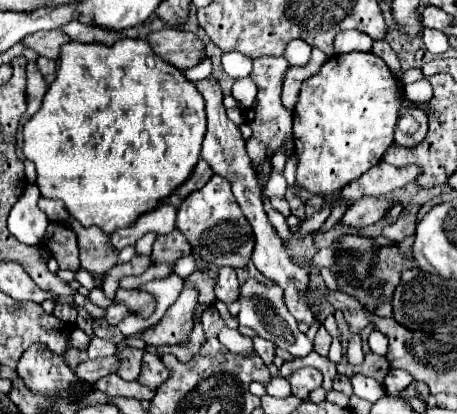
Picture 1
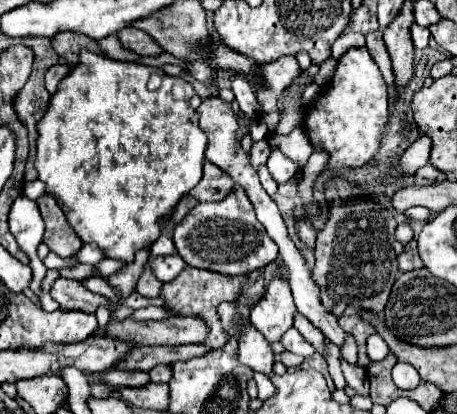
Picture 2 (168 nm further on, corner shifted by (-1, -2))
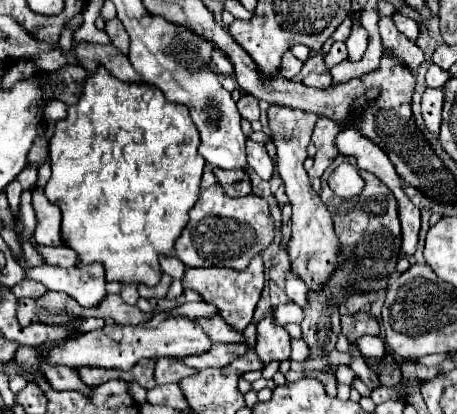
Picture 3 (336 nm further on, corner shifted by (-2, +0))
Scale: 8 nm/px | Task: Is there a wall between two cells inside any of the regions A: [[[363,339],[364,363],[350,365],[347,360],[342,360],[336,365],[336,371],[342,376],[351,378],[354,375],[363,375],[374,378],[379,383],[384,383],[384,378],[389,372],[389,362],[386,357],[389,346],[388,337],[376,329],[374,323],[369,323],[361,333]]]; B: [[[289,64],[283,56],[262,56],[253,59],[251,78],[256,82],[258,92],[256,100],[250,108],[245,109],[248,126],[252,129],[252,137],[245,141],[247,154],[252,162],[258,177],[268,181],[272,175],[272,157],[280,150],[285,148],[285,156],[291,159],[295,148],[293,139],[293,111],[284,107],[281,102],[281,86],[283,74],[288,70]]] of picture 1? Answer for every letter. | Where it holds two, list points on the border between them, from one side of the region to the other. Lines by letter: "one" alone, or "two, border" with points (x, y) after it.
A: two, border (377, 329), (374, 329), (368, 335), (367, 344), (373, 351), (385, 356)
B: one

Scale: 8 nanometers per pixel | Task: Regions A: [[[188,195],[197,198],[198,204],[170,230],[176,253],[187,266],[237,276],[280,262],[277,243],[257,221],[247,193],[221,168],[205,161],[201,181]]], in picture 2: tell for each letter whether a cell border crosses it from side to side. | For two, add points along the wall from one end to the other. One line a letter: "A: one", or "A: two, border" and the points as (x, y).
A: two, border (235, 185), (232, 191), (220, 200), (198, 202)

